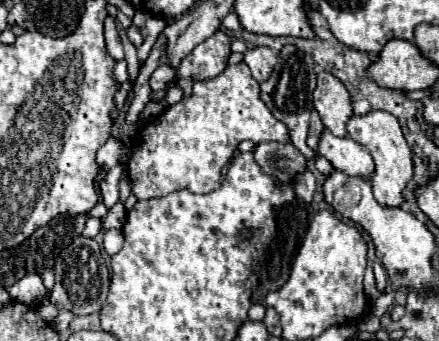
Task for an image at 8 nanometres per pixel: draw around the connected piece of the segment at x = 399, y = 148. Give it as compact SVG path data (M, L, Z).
M370 111L364 117L354 115L348 121L348 137L352 137L356 143L360 143L364 149L368 149L376 163L376 171L370 181L376 201L384 207L400 207L406 201L404 189L406 189L408 181L412 179L414 163L412 163L412 149L408 147L396 117L392 117L386 111Z

